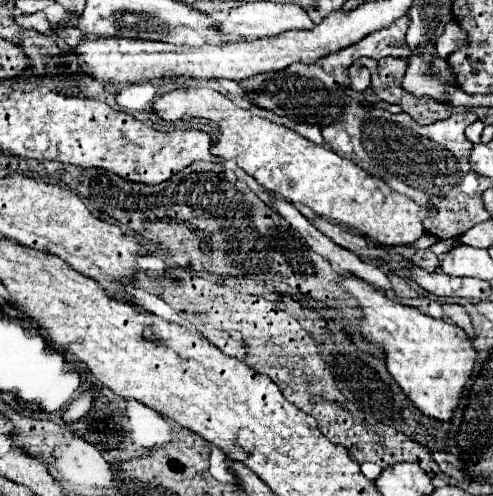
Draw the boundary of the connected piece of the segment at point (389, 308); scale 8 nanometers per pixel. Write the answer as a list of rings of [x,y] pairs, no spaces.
[[[345,274],[341,286],[363,306],[363,336],[383,348],[387,354],[387,370],[401,386],[405,396],[425,414],[441,422],[451,422],[459,406],[461,392],[473,374],[477,350],[471,346],[469,336],[455,324],[429,318],[415,308],[401,306],[389,300],[383,292],[365,284],[363,280]]]

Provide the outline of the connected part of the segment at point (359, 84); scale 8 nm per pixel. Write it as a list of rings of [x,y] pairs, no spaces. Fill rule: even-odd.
[[[358,62],[353,63],[349,68],[351,80],[353,80],[353,94],[361,94],[371,86],[371,75],[367,68],[361,66]]]

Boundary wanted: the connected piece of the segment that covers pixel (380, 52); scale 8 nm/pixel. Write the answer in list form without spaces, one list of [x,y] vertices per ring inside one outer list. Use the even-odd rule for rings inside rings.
[[[401,16],[391,26],[385,26],[381,30],[375,30],[373,34],[365,36],[361,42],[353,44],[349,48],[349,58],[355,62],[359,58],[407,58],[409,50],[405,44],[405,32],[407,32],[407,16]]]

